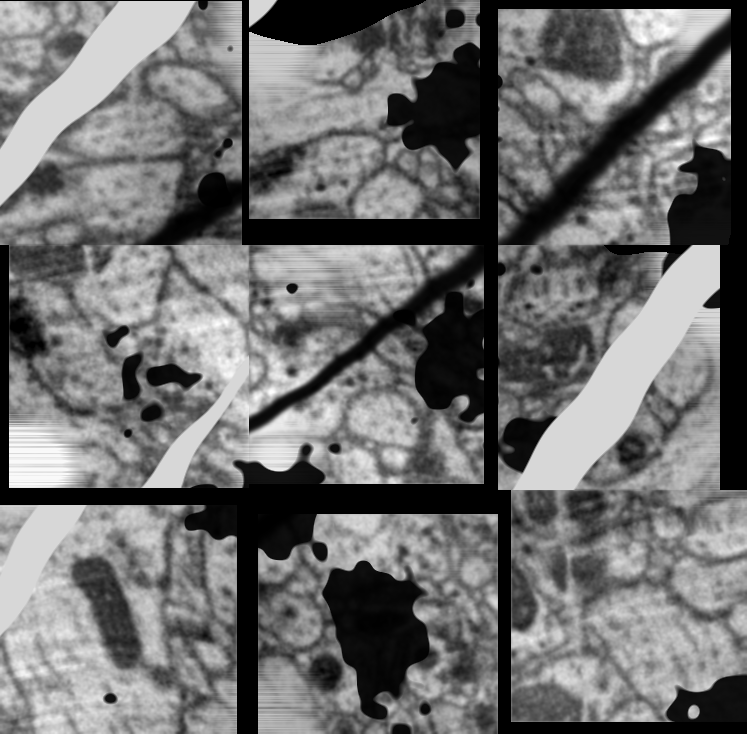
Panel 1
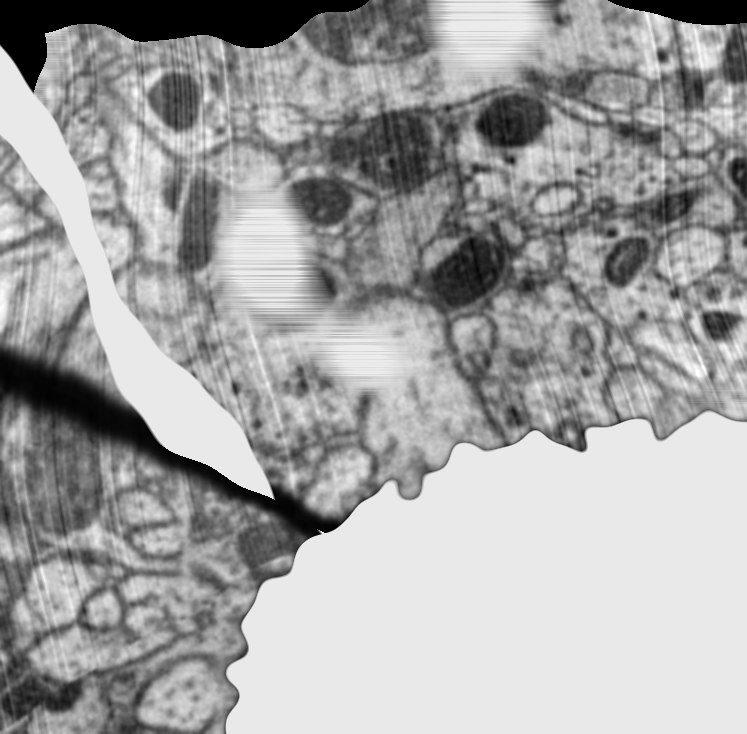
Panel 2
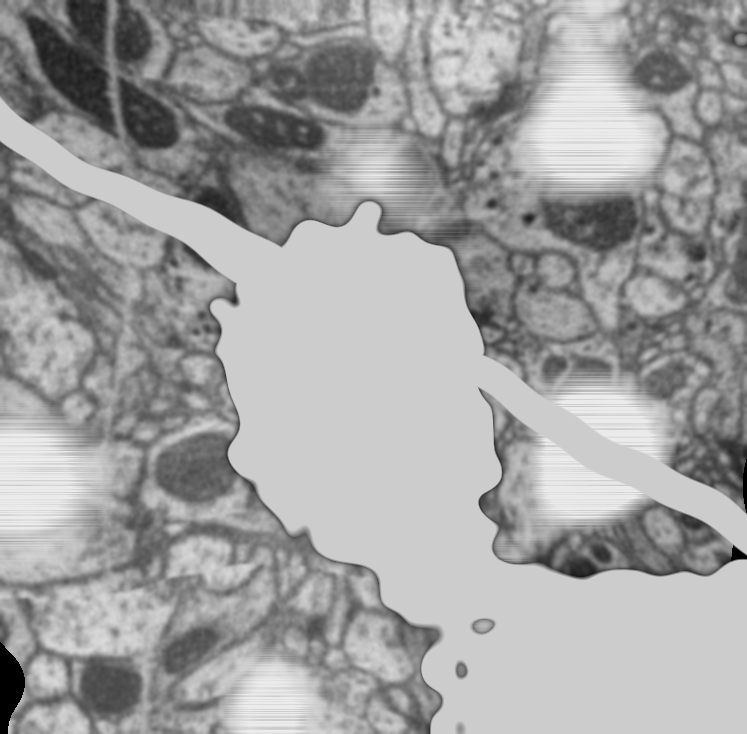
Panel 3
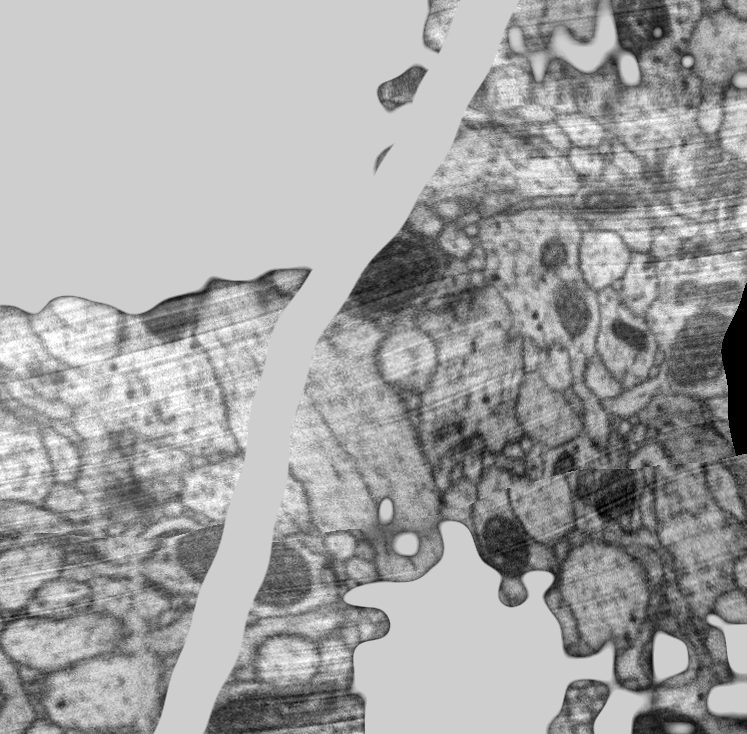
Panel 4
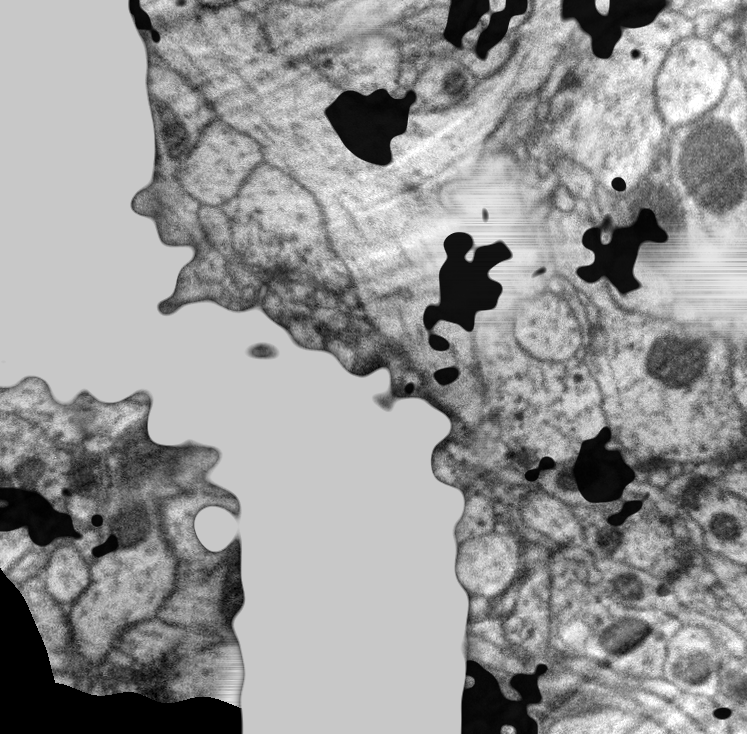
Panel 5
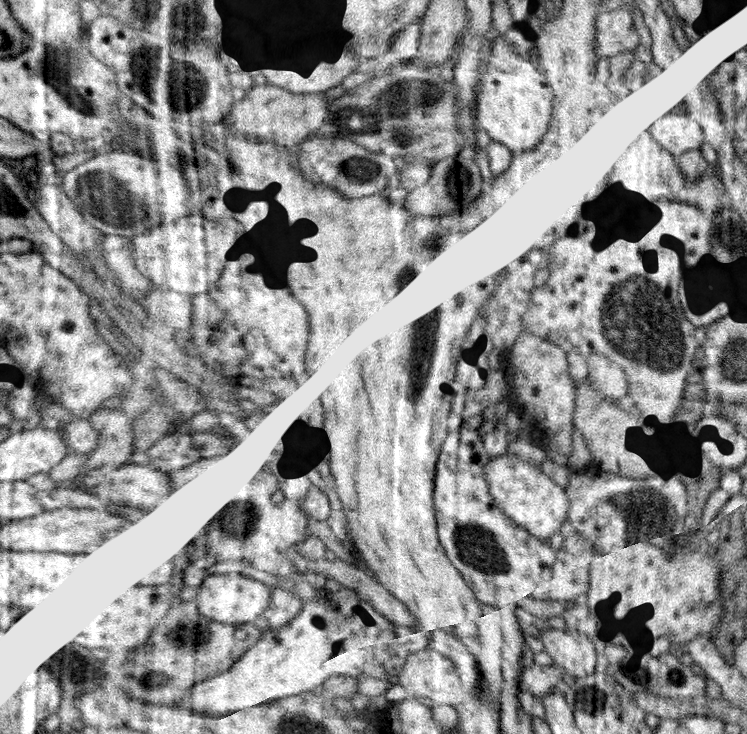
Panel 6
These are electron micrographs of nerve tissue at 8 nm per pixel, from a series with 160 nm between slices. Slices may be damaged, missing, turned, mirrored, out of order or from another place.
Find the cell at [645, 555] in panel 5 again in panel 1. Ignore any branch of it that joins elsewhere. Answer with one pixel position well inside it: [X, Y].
[344, 674]

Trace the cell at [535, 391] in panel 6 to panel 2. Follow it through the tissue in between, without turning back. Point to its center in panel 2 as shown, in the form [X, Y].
[540, 375]

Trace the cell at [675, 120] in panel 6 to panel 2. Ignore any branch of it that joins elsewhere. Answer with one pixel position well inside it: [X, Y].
[699, 141]

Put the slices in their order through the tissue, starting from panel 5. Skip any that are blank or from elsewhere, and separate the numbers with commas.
5, 1, 6, 3, 4, 2

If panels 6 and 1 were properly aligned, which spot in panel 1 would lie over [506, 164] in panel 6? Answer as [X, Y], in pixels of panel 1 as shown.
[676, 438]

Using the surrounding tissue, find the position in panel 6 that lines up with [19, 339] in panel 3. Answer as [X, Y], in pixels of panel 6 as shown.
[32, 355]

